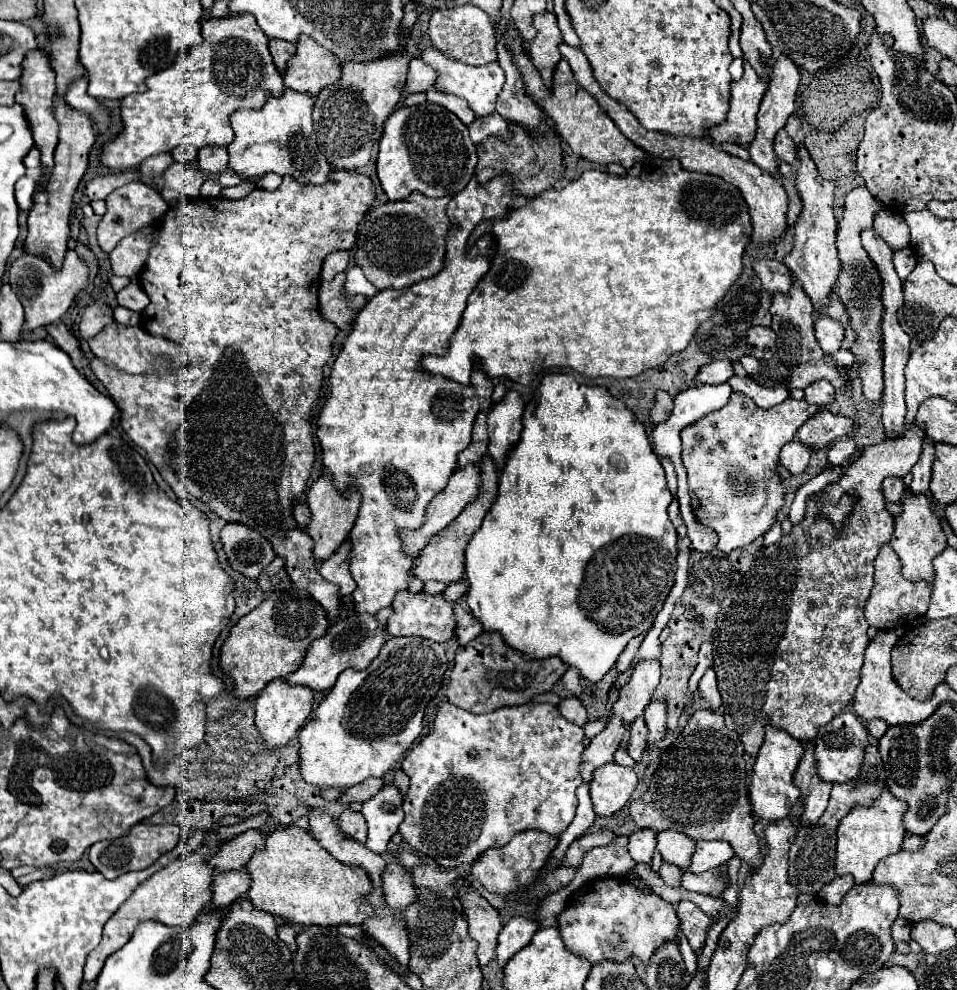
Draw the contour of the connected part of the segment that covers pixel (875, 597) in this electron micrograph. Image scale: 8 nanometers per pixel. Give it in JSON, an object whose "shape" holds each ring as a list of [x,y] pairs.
{"shape":[[[885,545],[881,547],[877,559],[875,559],[875,585],[871,589],[871,595],[865,603],[865,619],[871,627],[877,627],[879,631],[889,631],[899,625],[911,625],[915,619],[923,617],[929,609],[931,589],[925,583],[913,583],[903,579],[901,575],[901,561],[897,553]]]}

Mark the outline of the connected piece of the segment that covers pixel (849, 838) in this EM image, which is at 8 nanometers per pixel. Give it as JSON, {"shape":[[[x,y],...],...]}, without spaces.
{"shape":[[[885,787],[881,795],[875,799],[873,805],[863,807],[855,805],[837,827],[837,857],[835,857],[835,873],[837,875],[853,875],[855,883],[867,883],[871,879],[871,873],[875,865],[891,855],[897,853],[905,839],[905,827],[903,827],[903,815],[907,811],[907,803],[893,797],[891,791]]]}

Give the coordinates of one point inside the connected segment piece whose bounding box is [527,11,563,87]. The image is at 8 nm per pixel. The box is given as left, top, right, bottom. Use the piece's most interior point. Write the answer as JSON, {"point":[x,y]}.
{"point":[544,52]}

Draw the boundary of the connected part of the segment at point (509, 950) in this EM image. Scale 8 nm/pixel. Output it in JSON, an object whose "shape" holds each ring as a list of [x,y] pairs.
{"shape":[[[513,917],[505,923],[497,945],[497,963],[501,969],[509,963],[509,959],[515,953],[519,953],[531,941],[537,929],[539,929],[537,919],[529,917]]]}

